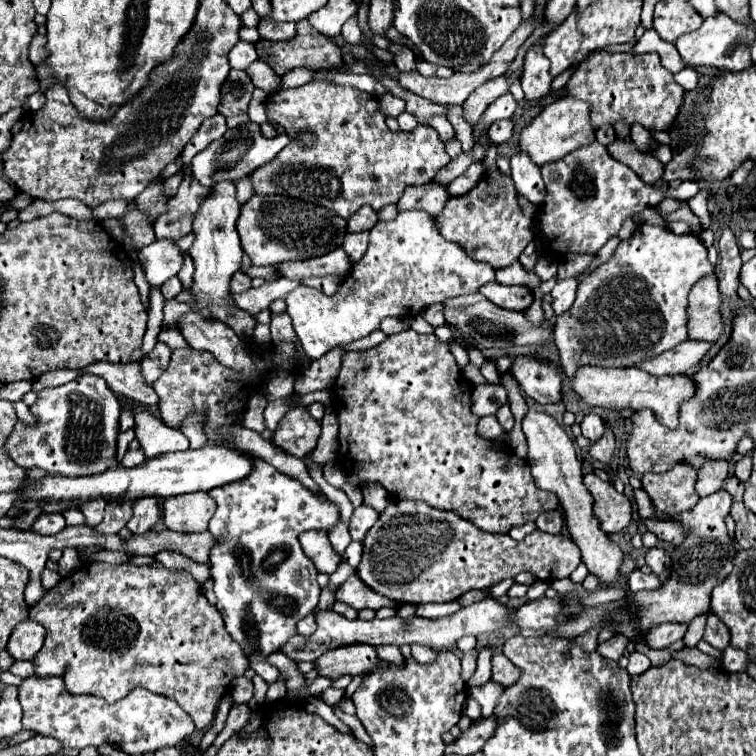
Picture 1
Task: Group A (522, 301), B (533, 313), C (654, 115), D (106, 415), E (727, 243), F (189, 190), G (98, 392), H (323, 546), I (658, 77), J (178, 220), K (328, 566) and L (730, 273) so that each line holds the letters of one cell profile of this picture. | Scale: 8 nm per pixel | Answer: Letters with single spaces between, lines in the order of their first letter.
A
B
C I
D G
E L
F J
H K

